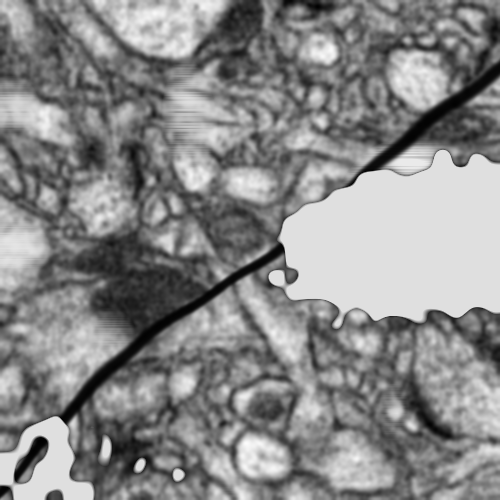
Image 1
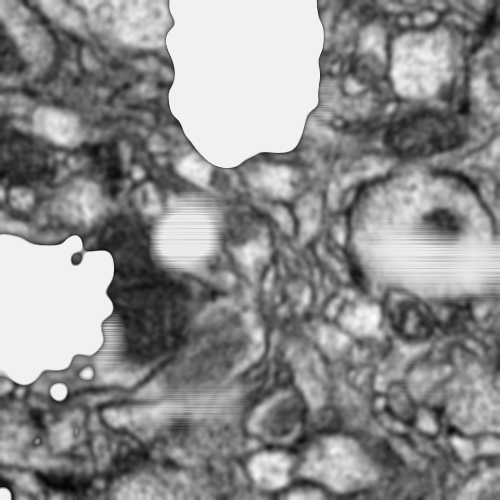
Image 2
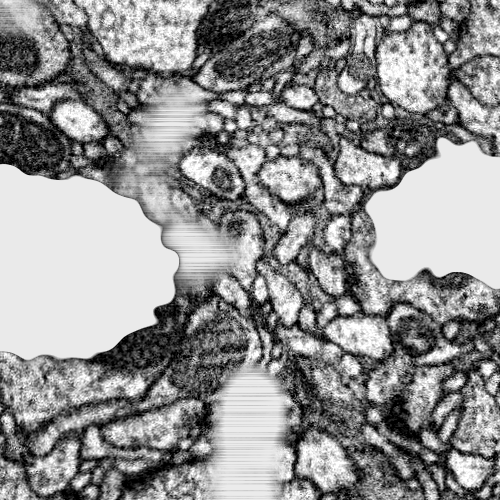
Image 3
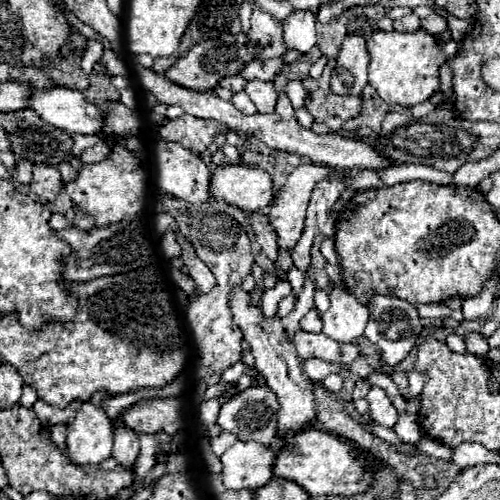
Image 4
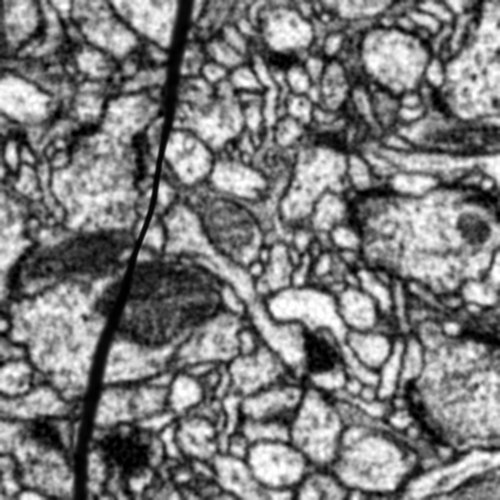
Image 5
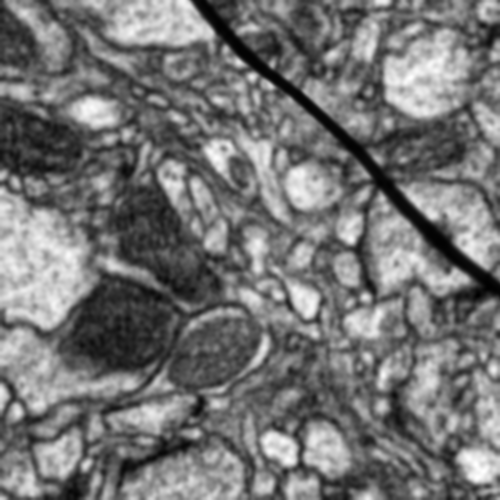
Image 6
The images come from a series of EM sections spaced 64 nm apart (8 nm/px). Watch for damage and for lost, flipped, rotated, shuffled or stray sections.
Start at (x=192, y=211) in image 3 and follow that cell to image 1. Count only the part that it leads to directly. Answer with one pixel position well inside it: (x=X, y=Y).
(x=178, y=205)

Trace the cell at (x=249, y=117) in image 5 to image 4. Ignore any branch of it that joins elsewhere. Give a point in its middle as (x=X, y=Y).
(x=243, y=103)

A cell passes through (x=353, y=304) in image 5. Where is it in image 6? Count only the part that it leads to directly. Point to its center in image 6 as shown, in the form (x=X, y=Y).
(x=363, y=324)

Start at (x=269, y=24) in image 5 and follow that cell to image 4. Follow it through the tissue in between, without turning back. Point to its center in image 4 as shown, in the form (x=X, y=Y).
(x=298, y=29)

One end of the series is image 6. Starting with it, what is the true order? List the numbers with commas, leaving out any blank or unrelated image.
6, 3, 2, 4, 1, 5

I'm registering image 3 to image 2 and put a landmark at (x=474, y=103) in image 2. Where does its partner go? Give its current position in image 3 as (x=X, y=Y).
(x=465, y=113)

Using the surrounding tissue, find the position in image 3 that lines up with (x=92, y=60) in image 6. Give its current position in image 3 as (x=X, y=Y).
(x=89, y=74)

